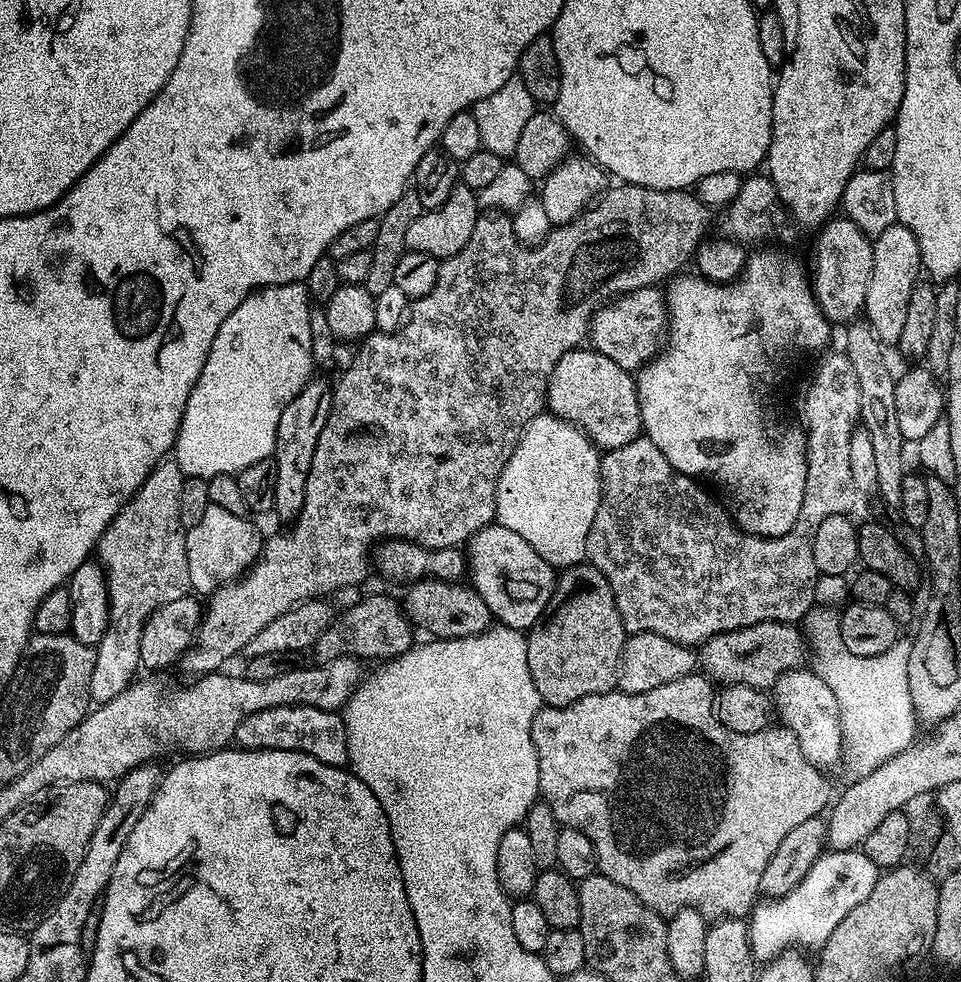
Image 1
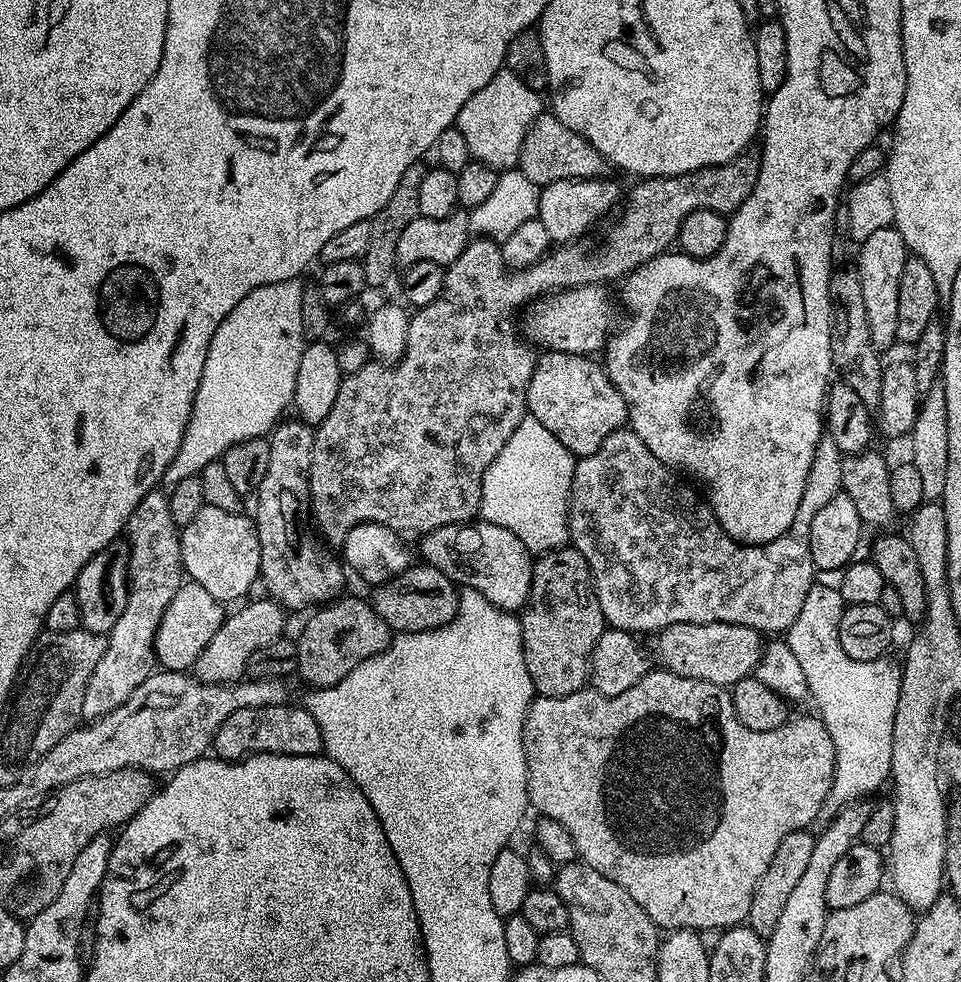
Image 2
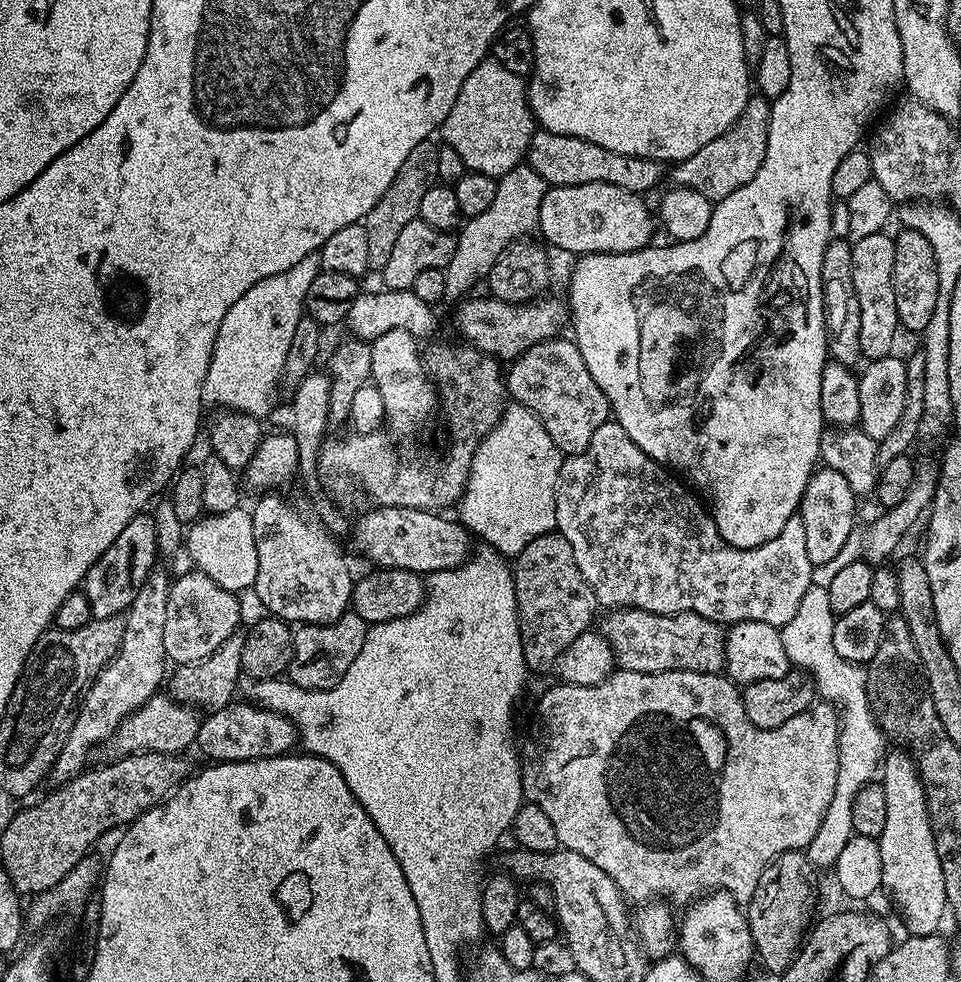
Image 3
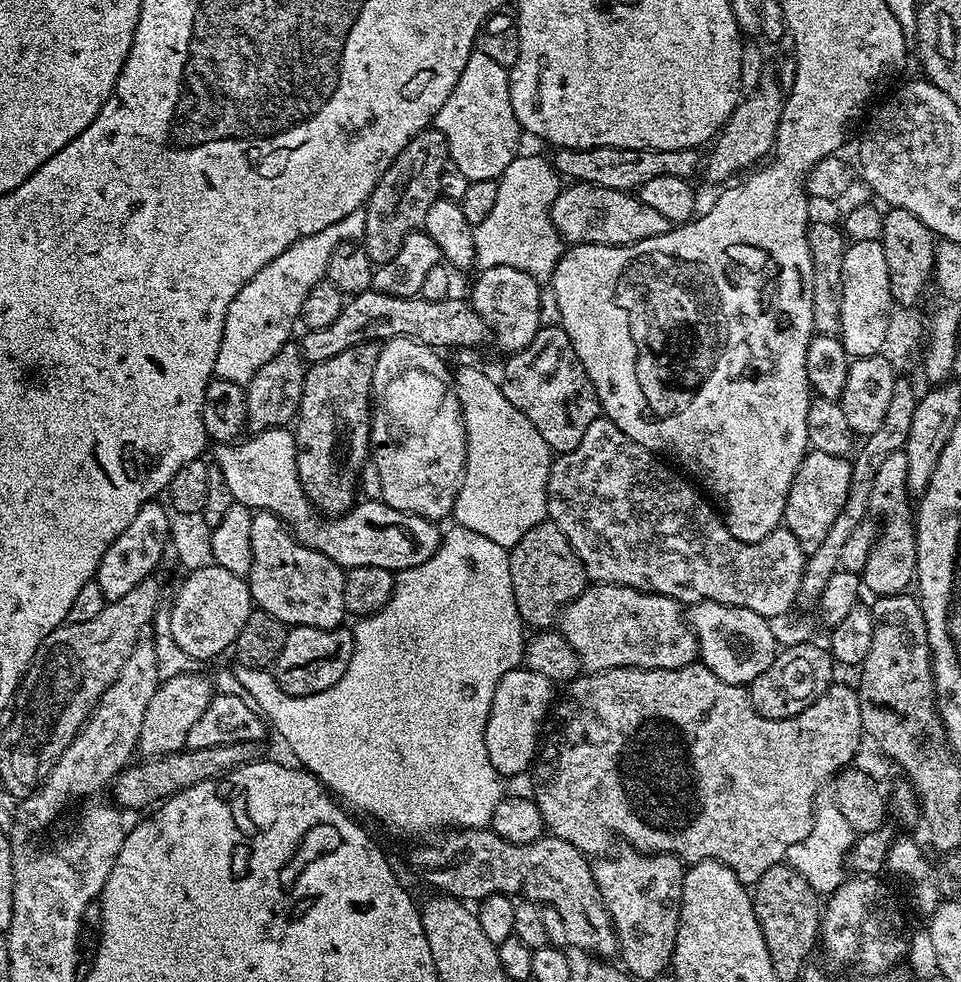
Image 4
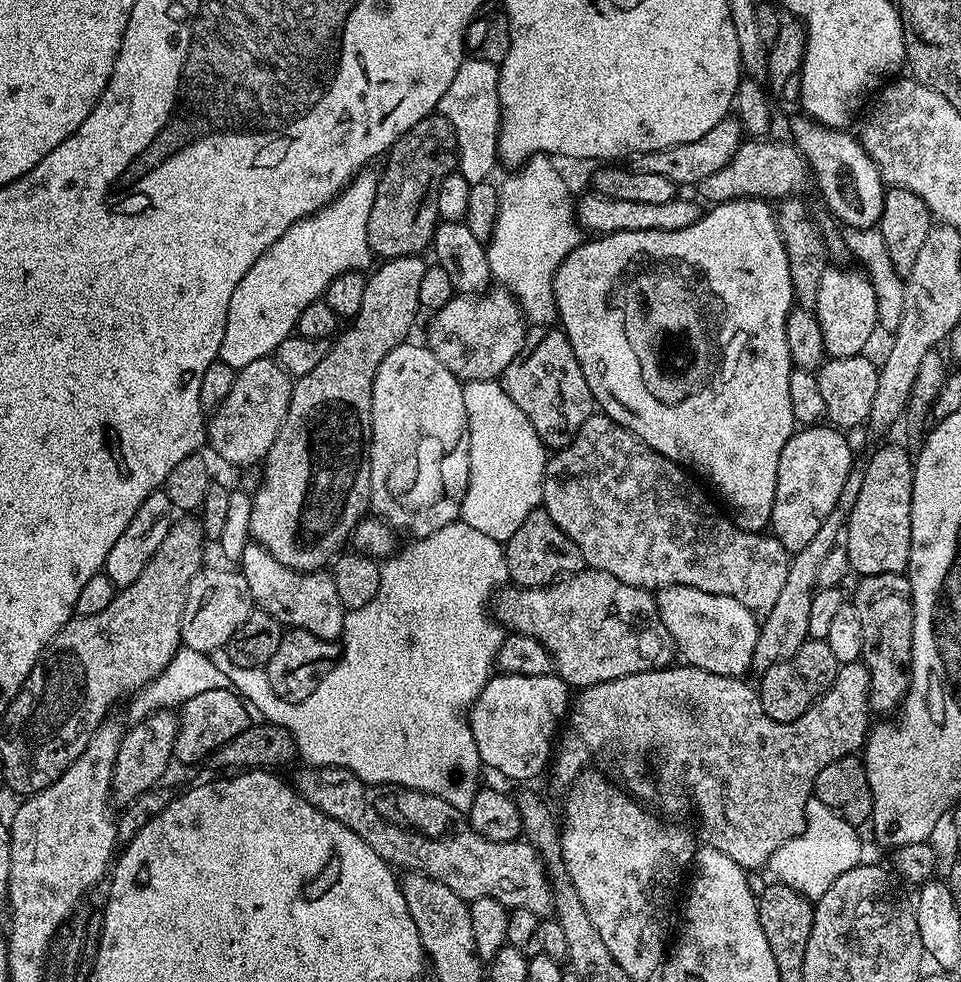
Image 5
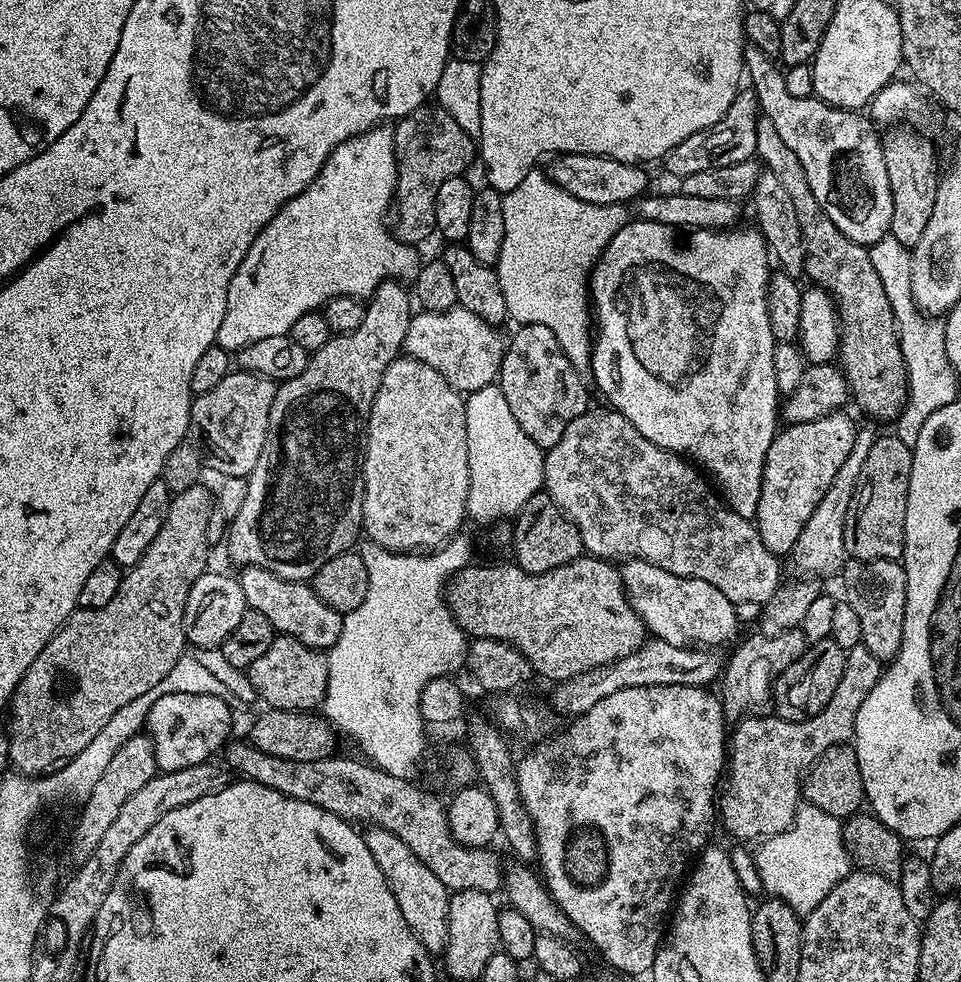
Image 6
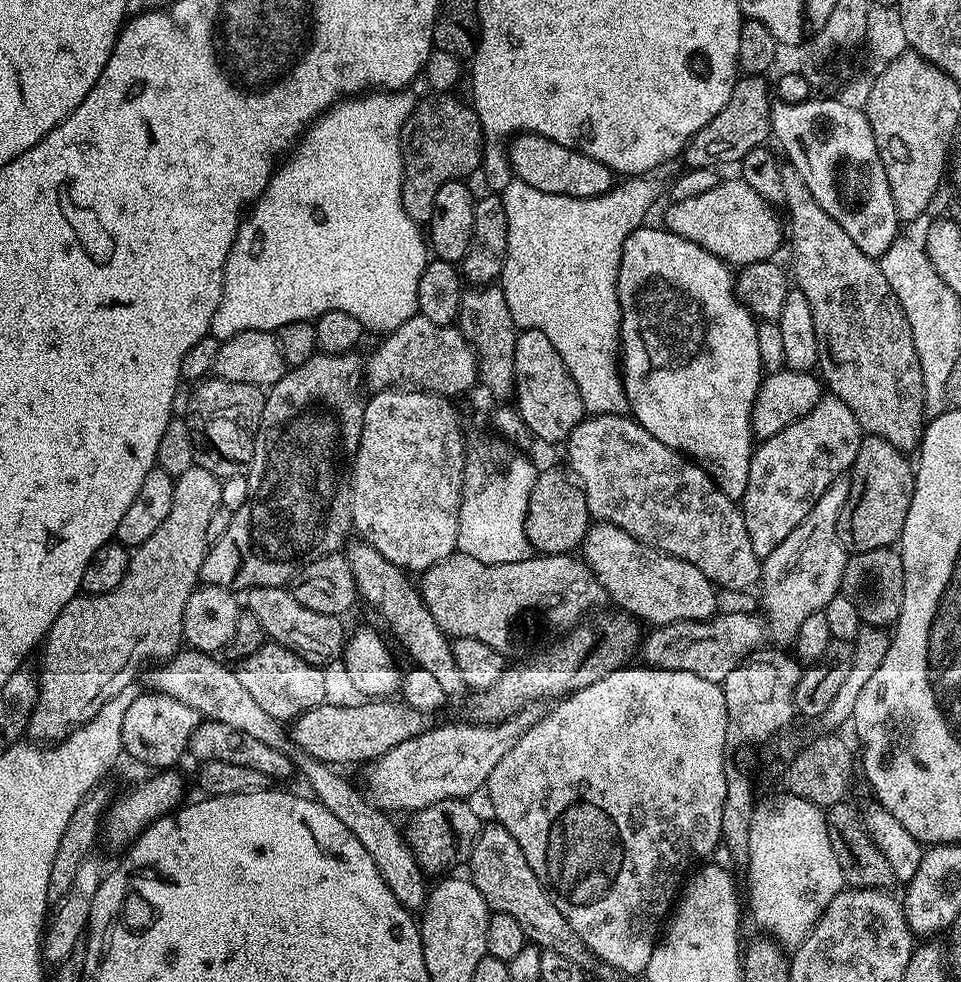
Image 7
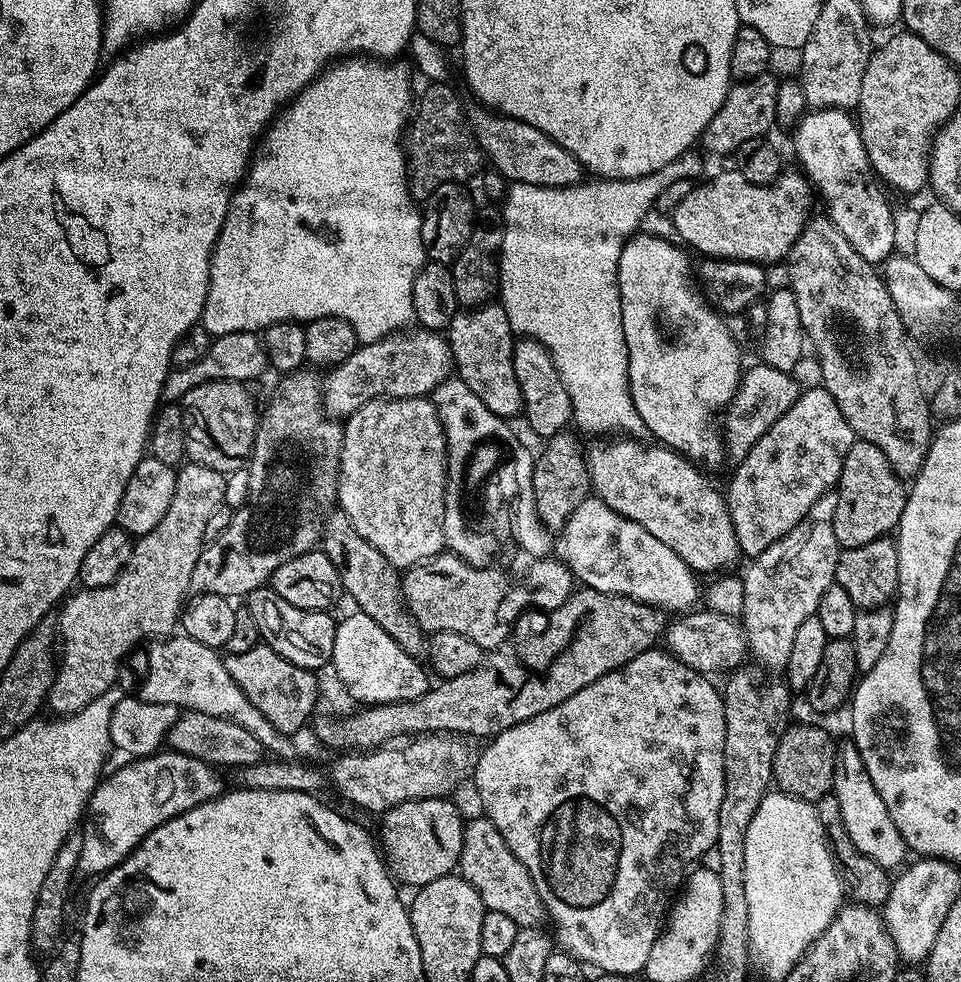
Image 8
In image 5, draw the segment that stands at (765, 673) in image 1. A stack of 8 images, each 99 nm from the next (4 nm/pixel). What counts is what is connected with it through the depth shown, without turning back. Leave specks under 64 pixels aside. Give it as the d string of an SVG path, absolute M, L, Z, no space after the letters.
M585 567L571 576L555 580L544 588L505 586L494 597L494 616L505 629L521 636L532 636L552 656L555 675L561 676L569 689L589 688L630 674L650 672L657 666L668 666L677 659L676 643L658 614L656 597L649 589L630 586L614 574Z

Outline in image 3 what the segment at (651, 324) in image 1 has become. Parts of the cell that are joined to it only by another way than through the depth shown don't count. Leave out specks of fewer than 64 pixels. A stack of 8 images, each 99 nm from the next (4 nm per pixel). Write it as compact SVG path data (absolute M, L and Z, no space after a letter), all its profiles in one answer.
M487 295L477 300L464 298L456 308L456 324L465 341L487 356L495 356L497 361L511 362L520 357L530 346L538 346L538 342L557 339L560 332L565 331L570 320L567 303L556 296L541 295L529 300L527 304L507 304Z

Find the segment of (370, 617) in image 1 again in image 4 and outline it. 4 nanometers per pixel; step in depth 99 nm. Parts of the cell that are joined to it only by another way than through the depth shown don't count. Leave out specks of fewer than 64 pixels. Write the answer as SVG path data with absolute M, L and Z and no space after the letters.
M292 626L288 628L286 642L282 642L282 654L278 654L274 675L278 686L288 696L309 696L322 690L330 690L346 666L350 666L350 654L354 654L352 628L315 628L314 626Z

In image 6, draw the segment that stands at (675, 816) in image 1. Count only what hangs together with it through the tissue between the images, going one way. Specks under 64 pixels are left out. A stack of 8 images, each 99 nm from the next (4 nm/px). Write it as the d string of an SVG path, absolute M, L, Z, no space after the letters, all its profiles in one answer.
M859 644L845 651L846 666L842 670L842 678L838 681L838 687L830 702L818 714L814 714L805 720L784 720L775 714L762 716L745 715L739 721L740 725L730 732L730 755L726 760L726 788L732 796L721 795L718 800L718 820L724 828L736 840L763 841L769 836L784 832L796 818L796 810L802 803L802 777L808 769L815 764L816 759L830 746L847 744L852 740L854 722L862 702L866 702L866 694L874 690L874 686L880 681L882 662L866 650L864 644Z

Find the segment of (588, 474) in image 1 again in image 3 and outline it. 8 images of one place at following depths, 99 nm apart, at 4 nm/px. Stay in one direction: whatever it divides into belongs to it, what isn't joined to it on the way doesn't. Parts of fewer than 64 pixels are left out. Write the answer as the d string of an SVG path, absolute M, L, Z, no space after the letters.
M512 402L504 409L500 420L488 431L479 446L470 466L468 481L464 487L464 497L458 505L458 519L469 533L481 536L492 548L497 548L502 555L515 558L521 550L534 538L553 531L556 526L556 483L560 473L562 453L554 442L550 442L550 434L534 418L530 410Z

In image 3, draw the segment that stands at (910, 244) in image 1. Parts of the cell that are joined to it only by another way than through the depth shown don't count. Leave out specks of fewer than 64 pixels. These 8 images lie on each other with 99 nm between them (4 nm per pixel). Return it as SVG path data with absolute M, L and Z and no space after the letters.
M881 231L852 244L854 258L854 294L858 298L858 314L860 315L860 354L865 361L877 360L883 356L893 355L892 343L898 333L898 314L894 306L894 239Z

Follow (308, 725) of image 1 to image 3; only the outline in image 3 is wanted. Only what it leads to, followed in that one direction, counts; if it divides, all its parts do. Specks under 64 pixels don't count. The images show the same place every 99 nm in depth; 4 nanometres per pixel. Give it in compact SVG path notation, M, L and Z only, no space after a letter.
M233 702L224 708L209 711L201 719L195 747L200 748L202 755L209 756L209 761L233 764L243 760L286 756L295 749L292 747L297 747L297 744L298 733L290 718L269 708L261 708L252 702Z

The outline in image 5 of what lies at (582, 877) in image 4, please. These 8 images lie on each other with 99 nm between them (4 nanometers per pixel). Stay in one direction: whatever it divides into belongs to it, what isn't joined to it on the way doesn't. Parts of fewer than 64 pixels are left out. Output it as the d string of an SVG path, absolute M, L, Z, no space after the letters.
M304 766L301 769L294 779L296 793L310 802L310 806L322 810L322 814L354 830L354 834L358 834L358 838L362 838L370 850L374 850L397 869L426 874L442 882L442 886L450 886L450 890L454 890L454 894L466 902L489 896L502 902L509 910L525 908L541 918L553 911L551 886L543 859L524 838L510 842L490 842L475 832L461 809L450 806L450 802L425 792L415 792L413 788L398 788L394 784L368 784L365 780L359 780L349 768Z

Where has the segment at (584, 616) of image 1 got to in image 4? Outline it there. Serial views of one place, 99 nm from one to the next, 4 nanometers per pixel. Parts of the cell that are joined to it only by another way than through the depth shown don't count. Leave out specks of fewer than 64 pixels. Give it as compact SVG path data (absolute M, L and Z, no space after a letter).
M543 522L522 535L516 545L512 546L508 557L510 558L510 582L514 586L514 602L518 606L518 614L525 625L532 630L548 630L557 623L558 613L564 605L570 603L578 594L589 587L590 581L578 554L574 554L574 546L558 530L558 526L551 522Z

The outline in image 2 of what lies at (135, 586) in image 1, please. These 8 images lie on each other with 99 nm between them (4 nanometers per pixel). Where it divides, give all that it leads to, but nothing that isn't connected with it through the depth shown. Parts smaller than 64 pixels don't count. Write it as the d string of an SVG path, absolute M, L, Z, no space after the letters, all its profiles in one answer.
M154 490L138 502L128 519L126 543L129 583L126 610L122 610L122 618L114 622L114 630L108 632L108 648L102 658L98 658L98 666L94 666L94 674L90 674L90 682L86 682L86 690L80 697L80 714L88 722L101 720L110 710L118 710L118 706L152 676L157 667L154 638L162 614L166 614L166 606L170 606L174 594L178 594L186 580L180 553L180 528L170 514L170 502L163 491Z

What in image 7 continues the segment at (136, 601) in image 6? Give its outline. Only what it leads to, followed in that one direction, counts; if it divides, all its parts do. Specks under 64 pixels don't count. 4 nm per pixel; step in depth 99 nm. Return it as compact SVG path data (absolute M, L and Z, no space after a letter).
M193 466L190 470L186 470L186 474L175 477L172 485L172 501L170 502L170 514L166 514L166 519L162 522L162 526L158 526L158 530L154 530L154 534L150 534L150 538L146 538L146 542L142 542L128 557L128 569L126 570L126 578L122 578L122 582L118 582L118 586L114 586L114 590L103 592L100 596L90 596L87 594L77 594L67 606L62 610L62 614L58 614L58 618L54 622L54 626L48 631L46 639L42 644L42 653L44 652L44 676L42 672L42 683L40 693L38 694L38 702L34 706L34 714L30 714L30 722L28 723L27 735L36 742L55 742L65 740L74 730L78 730L86 722L90 722L90 718L94 718L94 714L98 714L98 710L102 710L102 706L106 706L106 702L110 702L110 698L114 698L114 694L122 694L131 689L131 684L135 682L136 675L140 672L143 664L148 664L151 660L155 662L170 661L173 656L182 648L184 631L182 630L182 614L186 610L186 602L190 598L190 594L198 587L200 580L200 567L204 561L204 556L209 550L208 539L206 538L206 526L210 526L210 517L216 513L216 509L221 507L220 502L220 485L221 477L216 476L210 470Z

